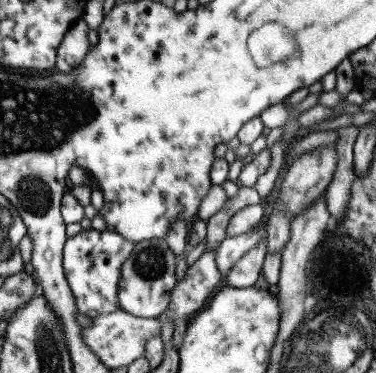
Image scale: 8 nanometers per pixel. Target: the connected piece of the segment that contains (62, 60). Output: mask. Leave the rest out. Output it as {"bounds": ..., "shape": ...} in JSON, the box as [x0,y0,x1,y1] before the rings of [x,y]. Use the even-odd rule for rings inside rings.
{"bounds":[56,19,88,72],"shape":[[[83,19],[77,20],[60,39],[56,49],[57,71],[70,72],[83,58],[88,50],[87,26]]]}

